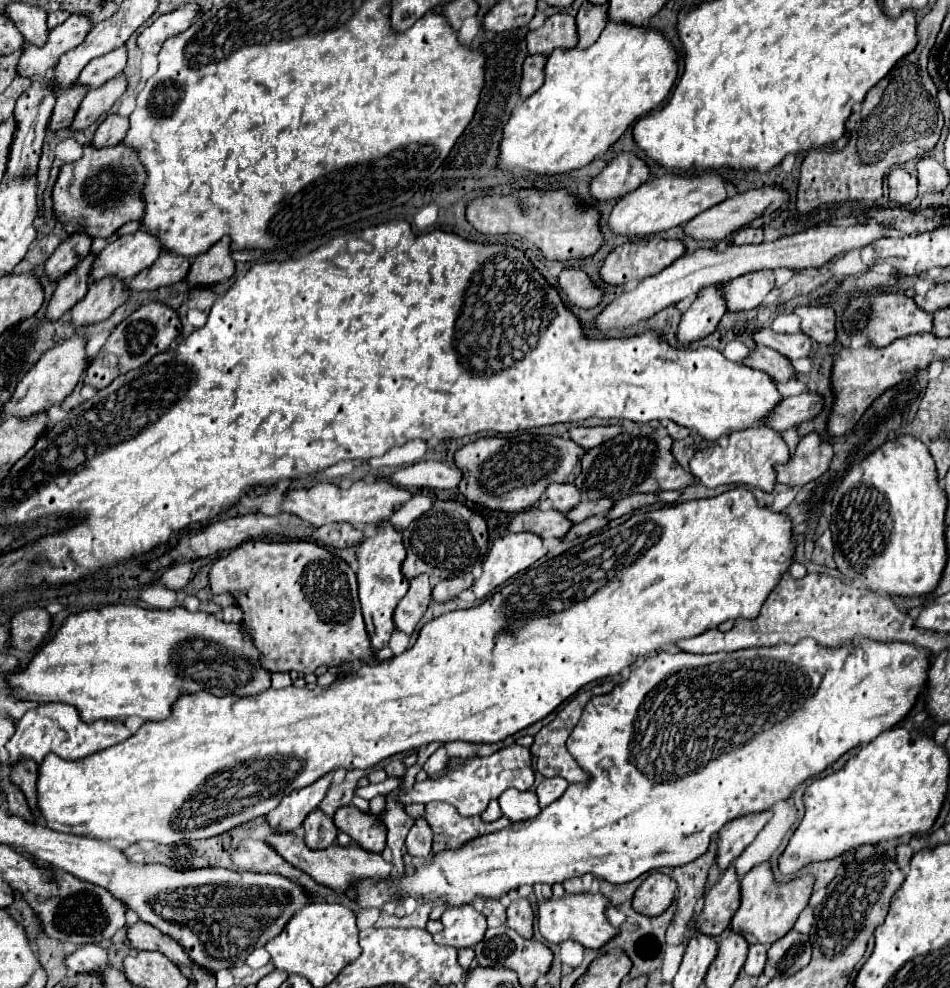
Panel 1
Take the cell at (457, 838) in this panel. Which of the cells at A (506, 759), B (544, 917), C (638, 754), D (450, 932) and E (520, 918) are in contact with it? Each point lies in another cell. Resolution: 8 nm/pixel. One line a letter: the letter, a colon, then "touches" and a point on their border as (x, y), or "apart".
A: touches (453, 806)
B: apart
C: touches (470, 840)
D: apart
E: apart

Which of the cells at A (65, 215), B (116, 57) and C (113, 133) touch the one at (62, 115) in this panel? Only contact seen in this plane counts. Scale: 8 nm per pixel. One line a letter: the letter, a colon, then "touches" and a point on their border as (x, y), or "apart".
A: apart
B: touches (83, 84)
C: apart

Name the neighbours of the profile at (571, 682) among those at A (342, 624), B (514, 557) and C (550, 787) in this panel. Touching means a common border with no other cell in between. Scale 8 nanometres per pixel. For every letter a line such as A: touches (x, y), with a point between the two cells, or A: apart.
A: touches (367, 663)
B: touches (523, 571)
C: apart

